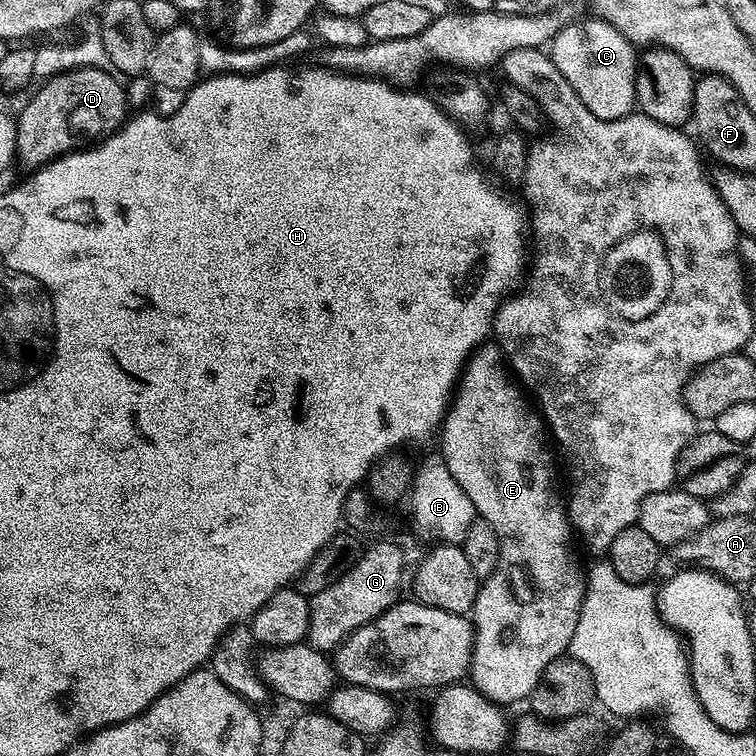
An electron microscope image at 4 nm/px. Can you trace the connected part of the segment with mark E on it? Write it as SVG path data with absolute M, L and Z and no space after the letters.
M485 342L473 351L462 369L458 387L455 389L450 401L450 407L438 432L438 437L440 436L440 448L438 448L438 452L439 455L444 457L444 465L450 470L454 482L458 482L458 486L462 486L462 490L466 490L470 502L476 508L477 517L490 522L490 526L494 526L494 534L498 534L498 538L500 539L500 560L496 564L496 569L481 583L480 592L476 595L476 601L470 613L470 619L474 629L470 680L486 699L501 706L512 704L515 700L527 701L531 697L533 690L538 686L538 682L542 678L546 666L550 666L550 662L560 659L561 656L565 655L571 649L574 630L578 626L578 618L584 605L584 594L586 591L586 572L583 567L580 569L580 560L576 557L575 550L572 549L574 529L572 527L572 521L568 516L566 500L563 495L559 496L556 493L556 472L552 469L552 456L548 453L549 437L546 435L546 421L543 415L534 407L533 401L522 391L521 385L516 382L511 384L508 381L510 372L505 367L505 364L506 357L500 351L499 344L495 342Z

